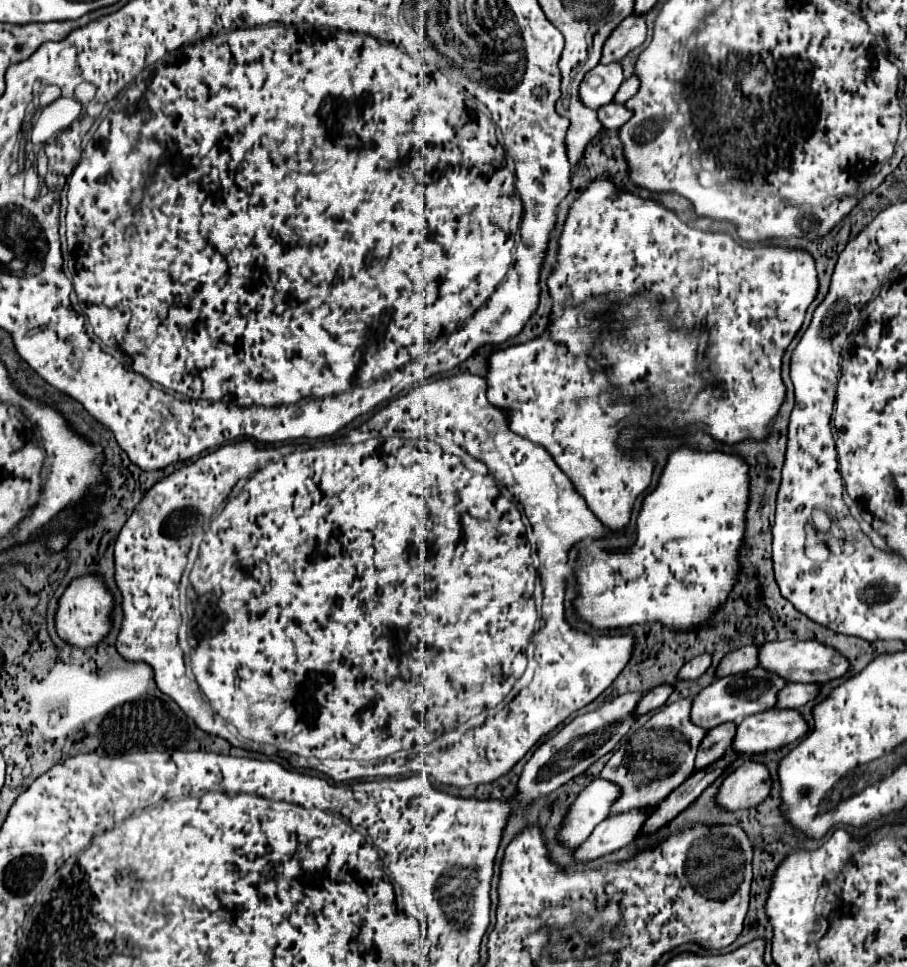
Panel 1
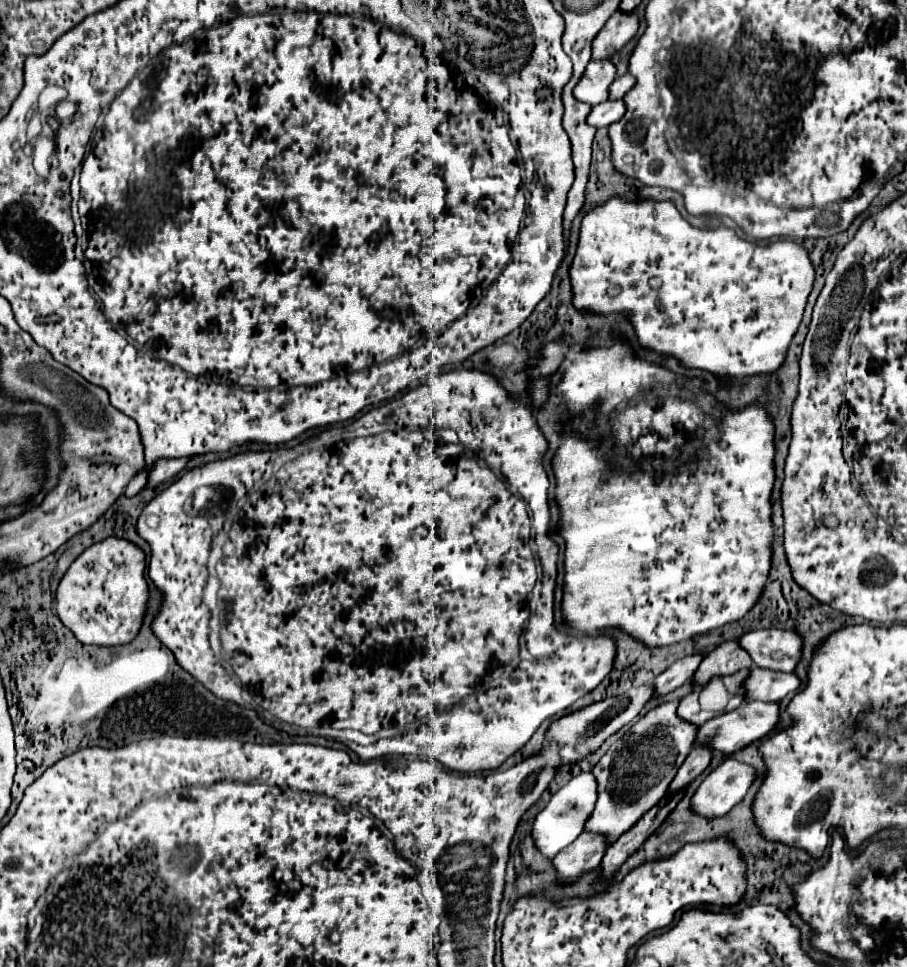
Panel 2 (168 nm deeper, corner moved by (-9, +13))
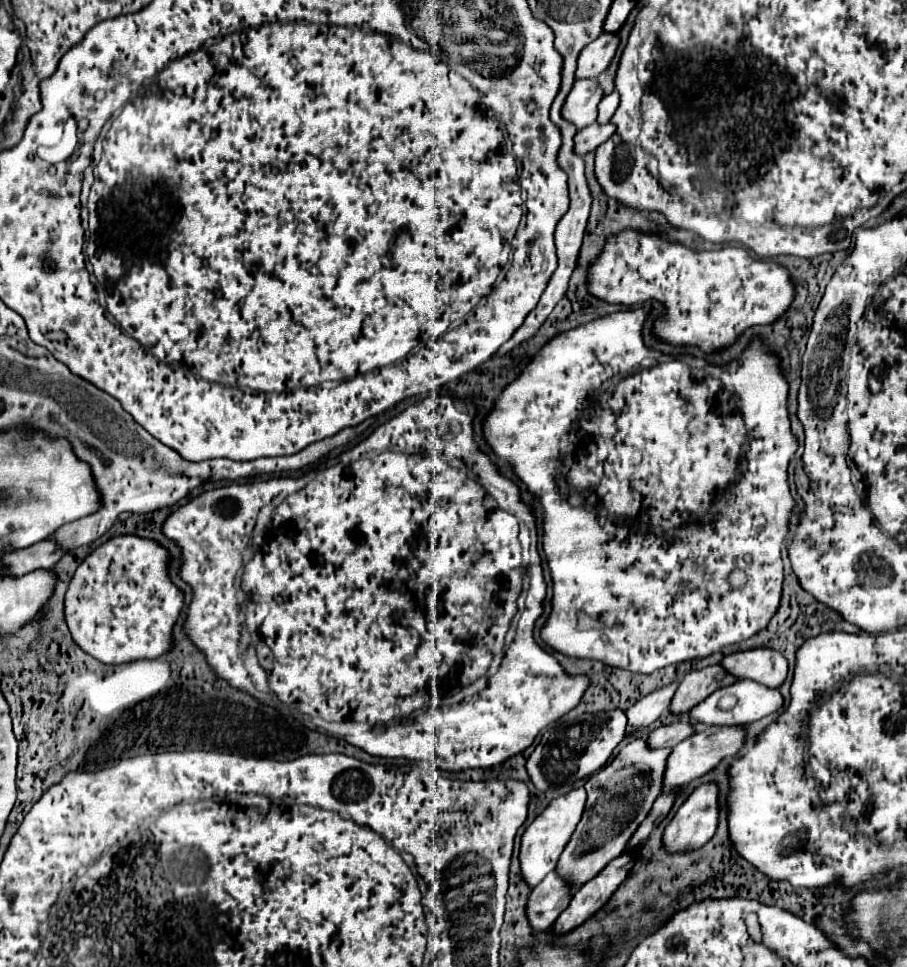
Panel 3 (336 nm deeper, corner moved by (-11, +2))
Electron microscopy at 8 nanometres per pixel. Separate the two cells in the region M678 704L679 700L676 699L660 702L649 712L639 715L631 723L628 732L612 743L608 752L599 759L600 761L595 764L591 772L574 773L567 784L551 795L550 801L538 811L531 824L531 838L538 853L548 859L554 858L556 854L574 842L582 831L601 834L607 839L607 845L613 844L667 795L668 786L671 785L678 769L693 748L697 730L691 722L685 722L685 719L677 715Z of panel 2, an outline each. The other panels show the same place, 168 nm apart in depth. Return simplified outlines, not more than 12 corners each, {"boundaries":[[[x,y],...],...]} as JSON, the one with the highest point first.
{"boundaries":[[[676,699],[592,768],[584,831],[613,844],[667,795],[697,730]],[[576,772],[538,811],[531,838],[551,859],[584,831],[597,782]]]}

